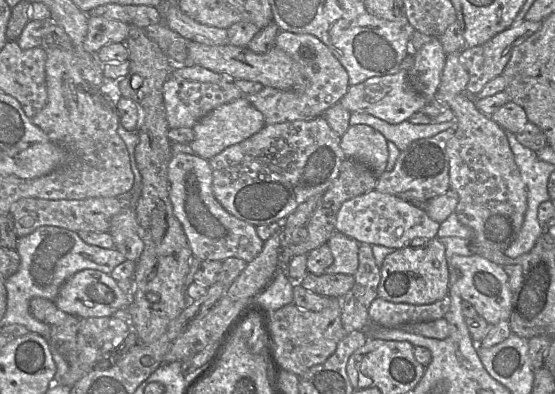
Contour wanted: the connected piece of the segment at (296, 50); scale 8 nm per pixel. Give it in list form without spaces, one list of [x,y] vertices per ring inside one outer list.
[[[280,31],[275,39],[275,46],[286,52],[297,63],[305,77],[305,88],[283,91],[263,87],[256,93],[243,95],[262,113],[267,125],[321,117],[327,109],[339,103],[346,95],[350,87],[349,75],[332,51],[317,37],[311,34]]]

